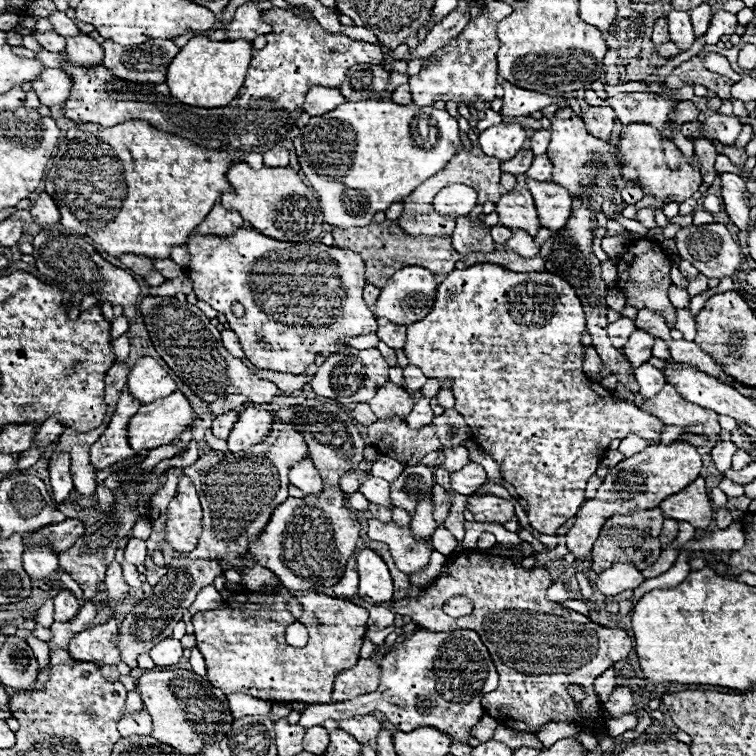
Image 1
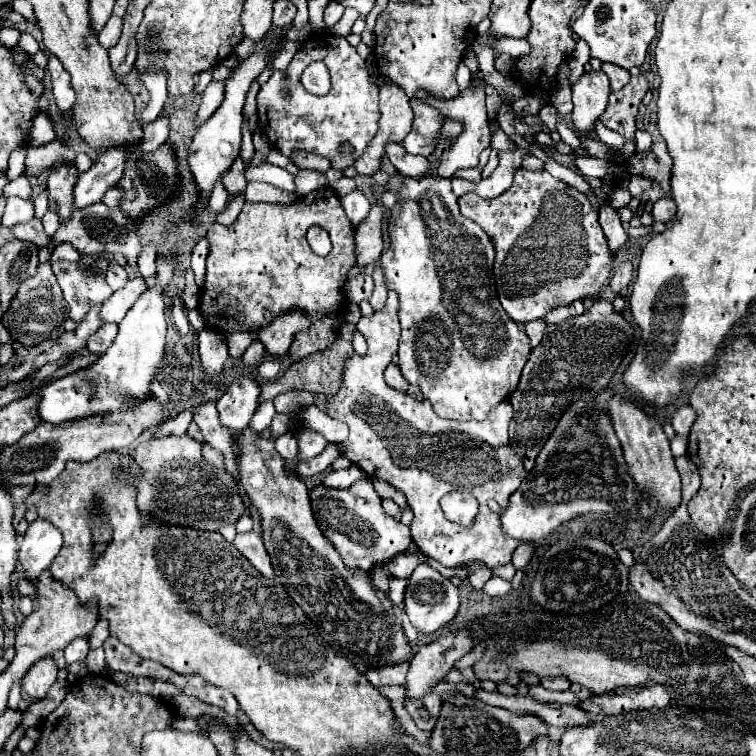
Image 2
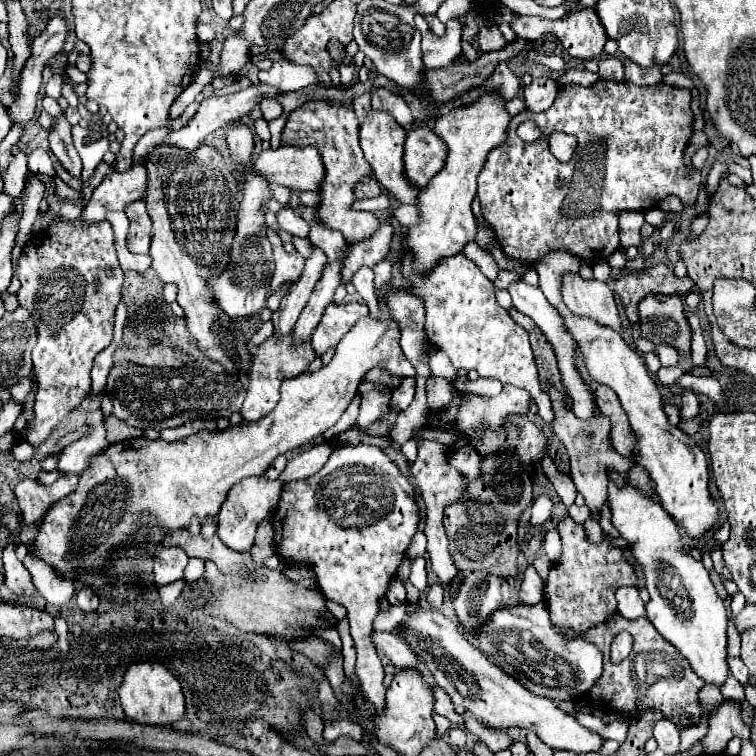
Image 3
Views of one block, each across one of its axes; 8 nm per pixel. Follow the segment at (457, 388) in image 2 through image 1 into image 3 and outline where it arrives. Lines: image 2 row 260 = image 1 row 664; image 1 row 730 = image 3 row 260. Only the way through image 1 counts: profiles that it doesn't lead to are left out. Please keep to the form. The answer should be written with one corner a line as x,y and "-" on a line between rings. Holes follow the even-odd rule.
456,254
438,262
430,274
418,276
412,270
412,258
404,256
402,262
402,272
412,284
412,294
424,298
426,304
426,336
436,348
450,356
452,366
458,370
476,370
482,378
496,378
502,384
524,388
534,398
542,420
546,424
554,422
552,402
538,384
538,370
528,334
496,302
494,284
478,270
478,266
464,254

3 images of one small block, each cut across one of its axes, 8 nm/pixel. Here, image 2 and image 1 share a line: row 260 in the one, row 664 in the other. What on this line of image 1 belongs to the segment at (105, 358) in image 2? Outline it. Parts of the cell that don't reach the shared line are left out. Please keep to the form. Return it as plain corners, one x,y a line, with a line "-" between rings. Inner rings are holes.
166,638
150,650
150,656
154,658
156,666
174,666
182,658
182,646
174,638

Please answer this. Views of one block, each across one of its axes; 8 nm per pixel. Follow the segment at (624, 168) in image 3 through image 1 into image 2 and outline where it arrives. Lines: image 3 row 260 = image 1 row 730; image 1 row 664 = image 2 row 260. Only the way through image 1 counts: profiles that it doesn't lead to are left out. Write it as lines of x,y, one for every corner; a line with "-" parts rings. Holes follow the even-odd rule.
518,168
514,172
514,184
498,198
486,200
476,194
464,194
458,198
462,216
474,220
492,238
496,248
494,276
498,286
498,298
514,322
530,322
544,318
556,306
570,306
574,300
596,294
612,272
612,254
608,250
604,232
598,224
600,204
590,202
586,194
568,186
566,182
550,176
546,170
530,172

